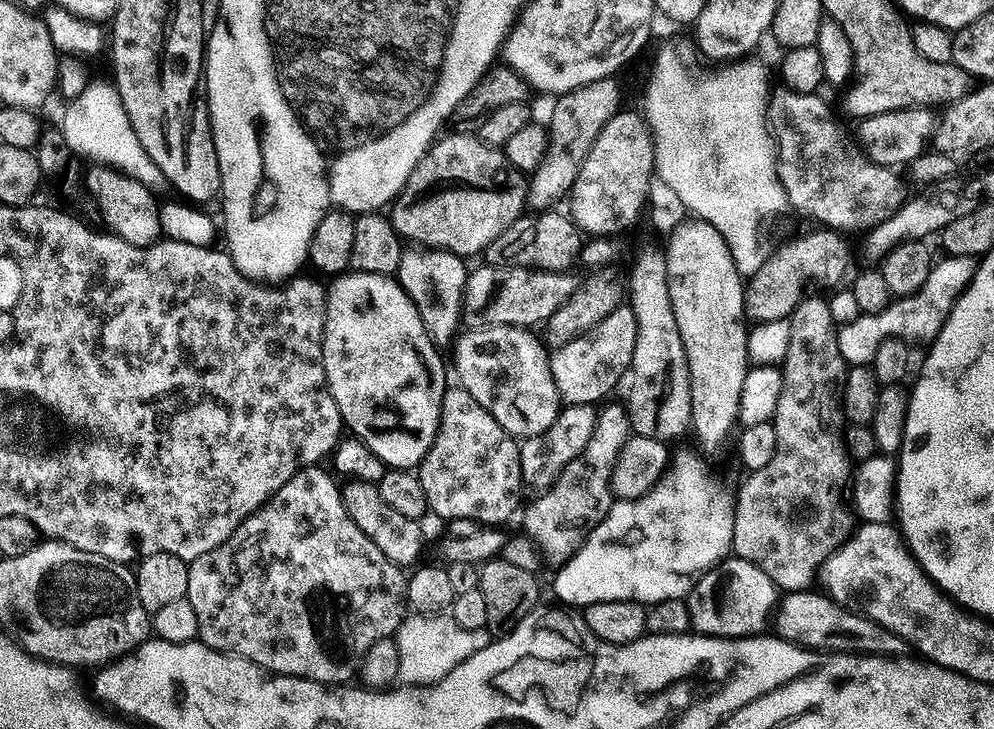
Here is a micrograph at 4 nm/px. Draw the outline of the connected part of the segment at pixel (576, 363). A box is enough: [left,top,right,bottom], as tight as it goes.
[550,306,636,405]

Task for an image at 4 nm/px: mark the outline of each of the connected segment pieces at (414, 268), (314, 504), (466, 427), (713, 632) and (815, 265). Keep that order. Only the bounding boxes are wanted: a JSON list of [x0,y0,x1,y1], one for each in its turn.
[[395,250,470,346],[186,466,406,686],[418,386,522,526],[687,555,778,638],[744,228,852,323]]

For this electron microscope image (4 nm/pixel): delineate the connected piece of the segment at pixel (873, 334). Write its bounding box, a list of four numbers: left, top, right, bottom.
[836,256,978,366]

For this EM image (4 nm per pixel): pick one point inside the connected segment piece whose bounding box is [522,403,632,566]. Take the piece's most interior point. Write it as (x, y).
(569, 510)

